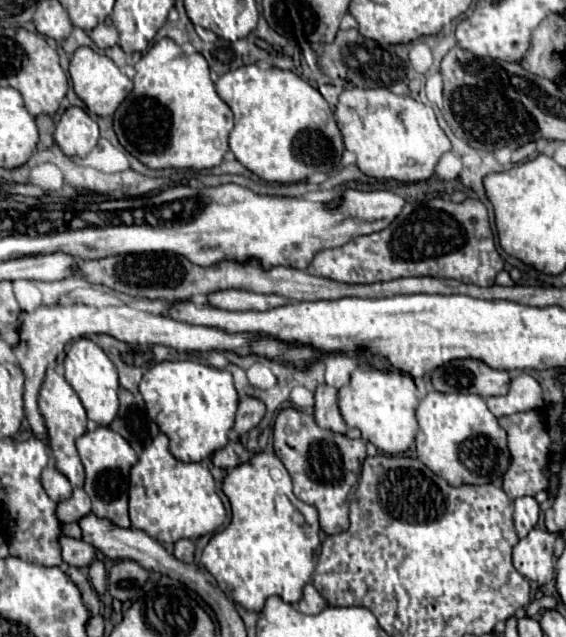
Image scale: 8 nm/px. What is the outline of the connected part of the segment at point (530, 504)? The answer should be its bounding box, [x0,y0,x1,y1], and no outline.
[514,496,538,538]

